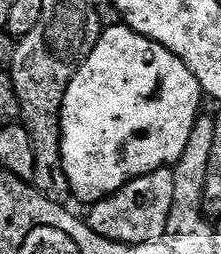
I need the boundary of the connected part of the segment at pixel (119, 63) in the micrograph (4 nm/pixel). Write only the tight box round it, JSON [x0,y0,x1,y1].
[60,27,198,205]

